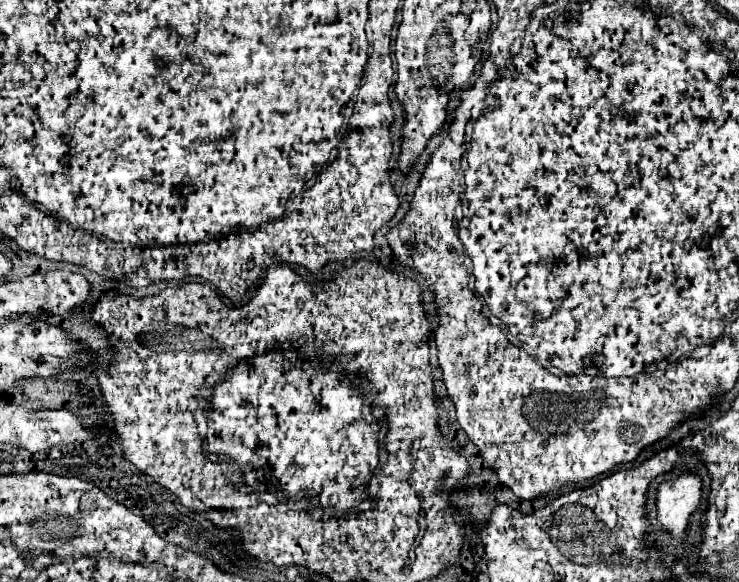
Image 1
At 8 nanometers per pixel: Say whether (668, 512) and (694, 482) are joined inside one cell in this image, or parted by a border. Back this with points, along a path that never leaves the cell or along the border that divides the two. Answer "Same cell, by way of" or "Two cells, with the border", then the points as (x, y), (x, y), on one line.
Same cell, by way of (679, 506)

